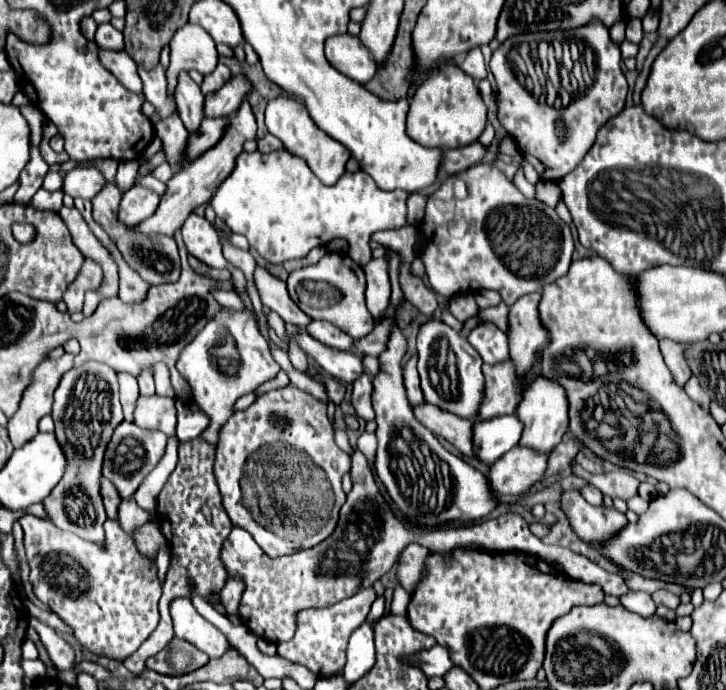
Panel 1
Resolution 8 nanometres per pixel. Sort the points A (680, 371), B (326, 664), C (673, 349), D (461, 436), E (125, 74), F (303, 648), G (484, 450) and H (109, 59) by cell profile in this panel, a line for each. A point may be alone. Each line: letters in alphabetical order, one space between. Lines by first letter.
A C
B F
D
E H
G

